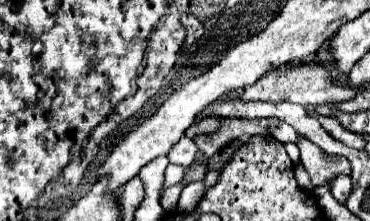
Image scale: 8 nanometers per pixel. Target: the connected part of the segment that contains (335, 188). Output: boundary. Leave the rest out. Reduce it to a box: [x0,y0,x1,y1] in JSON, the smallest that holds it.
[330,175,352,204]

